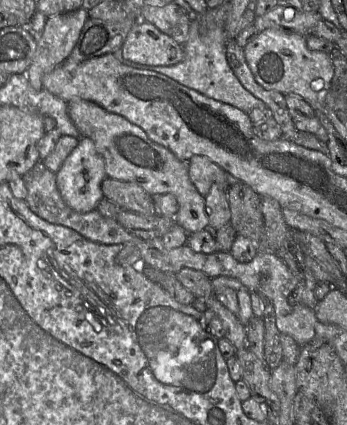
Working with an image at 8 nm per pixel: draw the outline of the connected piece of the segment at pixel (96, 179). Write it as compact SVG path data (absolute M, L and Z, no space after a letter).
M81 137L56 173L56 184L62 199L71 209L78 213L87 213L96 210L104 197L101 185L106 177L104 159L97 152L94 142L90 138Z

